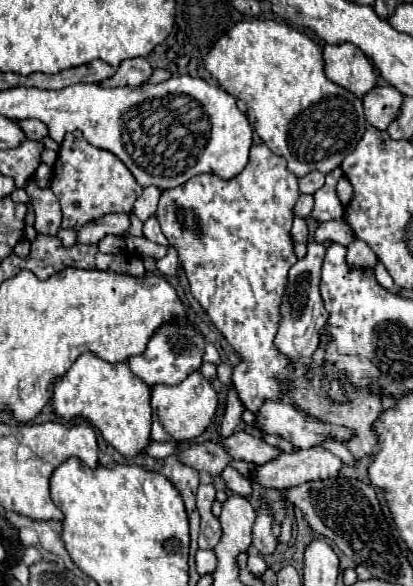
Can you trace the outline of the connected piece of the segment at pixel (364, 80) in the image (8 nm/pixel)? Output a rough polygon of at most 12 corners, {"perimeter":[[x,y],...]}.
{"perimeter":[[351,43],[323,45],[325,75],[363,97],[377,85]]}

